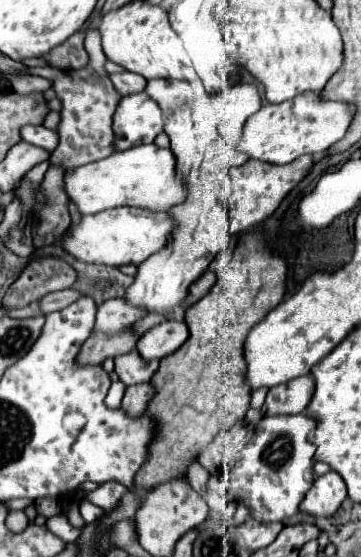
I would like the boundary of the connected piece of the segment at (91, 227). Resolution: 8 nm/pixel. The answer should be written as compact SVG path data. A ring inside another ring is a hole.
M119 206L107 212L83 216L79 226L71 230L71 234L63 240L63 248L89 264L107 264L107 266L123 266L135 264L139 266L151 254L159 252L163 246L171 242L171 234L175 232L177 222L167 212L143 210Z

